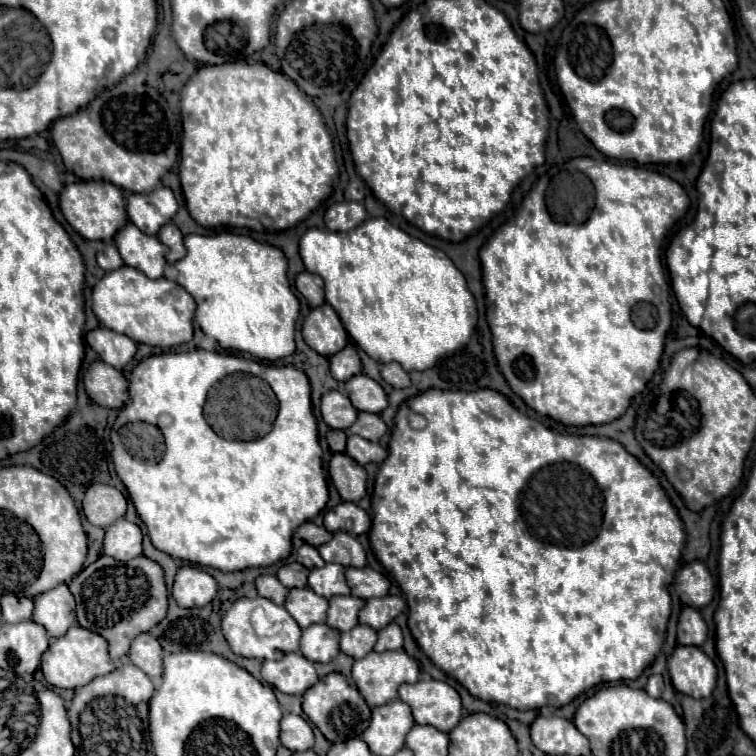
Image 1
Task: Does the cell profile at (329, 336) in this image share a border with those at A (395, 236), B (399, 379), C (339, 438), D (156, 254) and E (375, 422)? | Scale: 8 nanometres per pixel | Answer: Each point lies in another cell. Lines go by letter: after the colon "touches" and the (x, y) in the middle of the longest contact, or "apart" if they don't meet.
A: touches (339, 320)
B: apart
C: apart
D: apart
E: apart

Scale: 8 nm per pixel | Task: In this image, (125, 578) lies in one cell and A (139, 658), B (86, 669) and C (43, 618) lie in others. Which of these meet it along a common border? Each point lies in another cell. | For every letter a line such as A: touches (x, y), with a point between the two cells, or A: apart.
A: touches (132, 640)
B: touches (99, 636)
C: touches (75, 603)

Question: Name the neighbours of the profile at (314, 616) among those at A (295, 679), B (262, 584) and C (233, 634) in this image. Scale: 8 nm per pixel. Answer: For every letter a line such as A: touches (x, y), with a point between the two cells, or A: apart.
A: apart
B: touches (285, 597)
C: touches (292, 617)

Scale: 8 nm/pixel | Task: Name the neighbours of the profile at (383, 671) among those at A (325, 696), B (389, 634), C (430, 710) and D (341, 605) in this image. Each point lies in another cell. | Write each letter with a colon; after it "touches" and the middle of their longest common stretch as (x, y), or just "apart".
A: touches (359, 693)
B: touches (387, 650)
C: touches (405, 683)
D: apart

